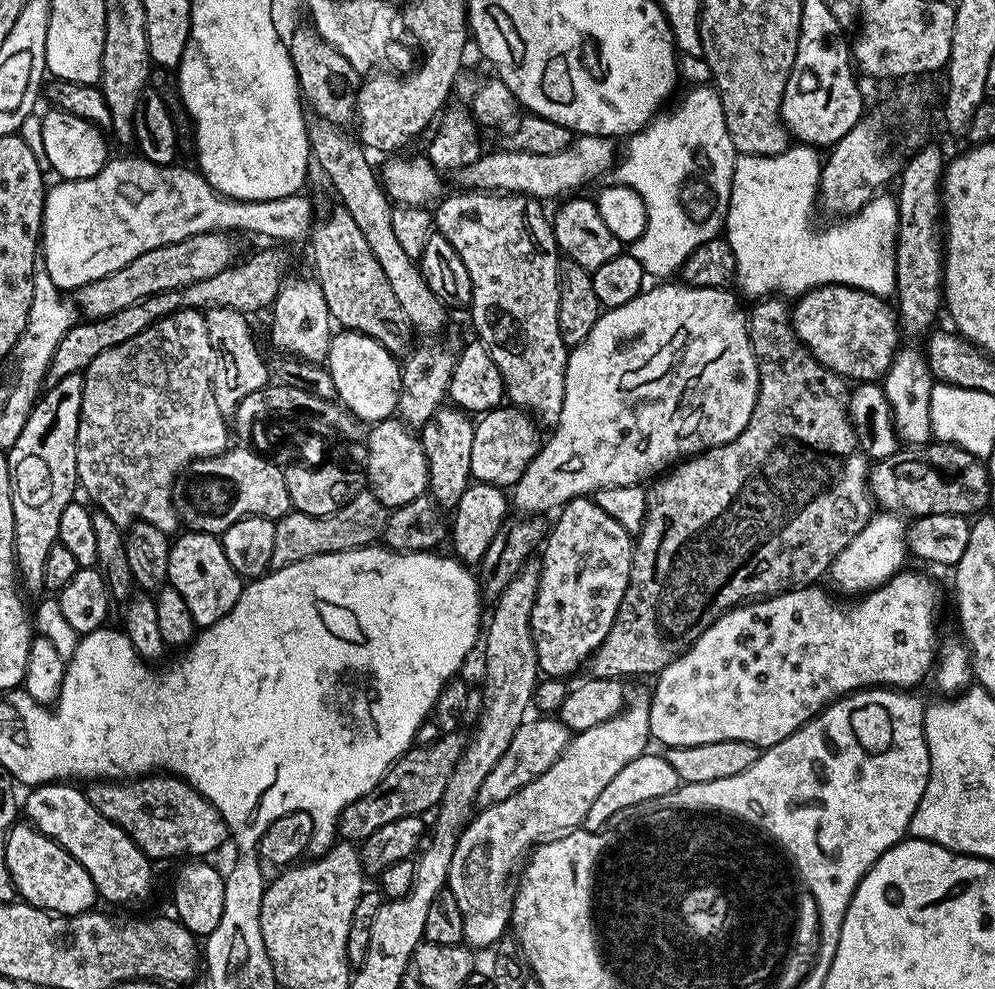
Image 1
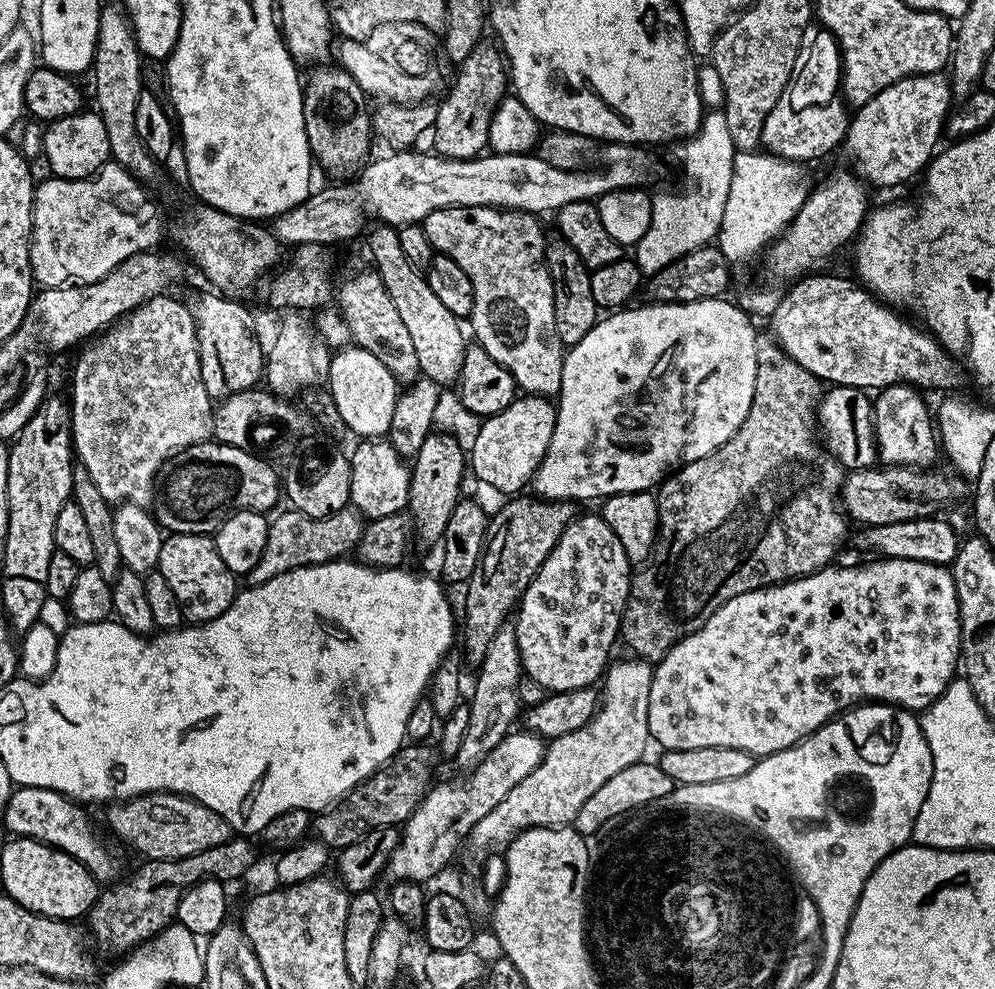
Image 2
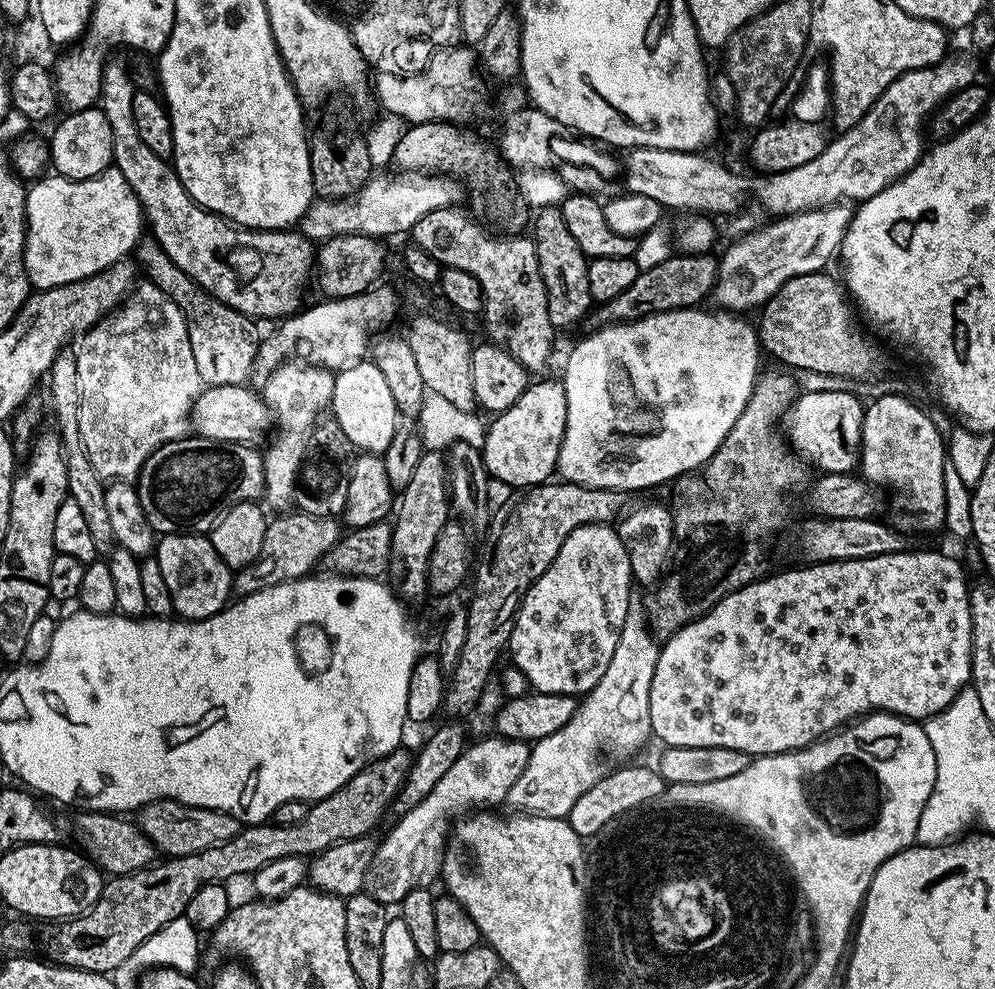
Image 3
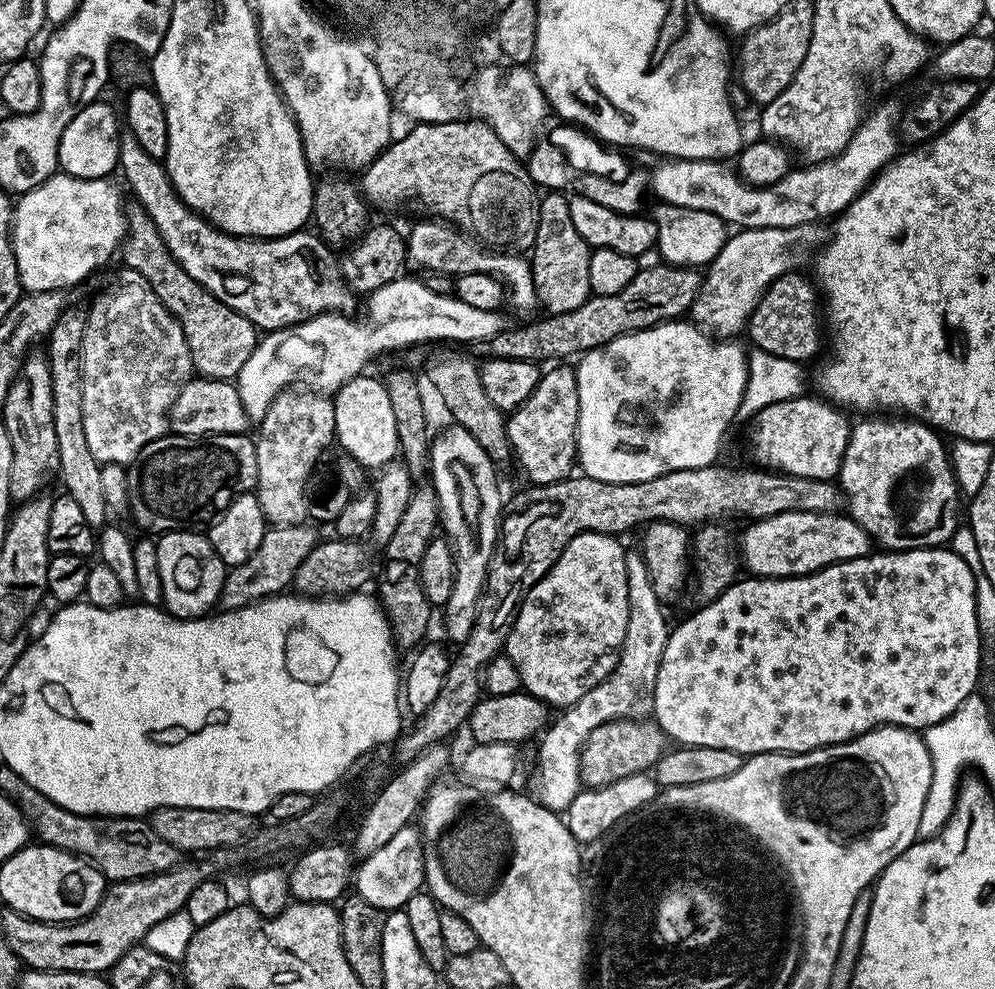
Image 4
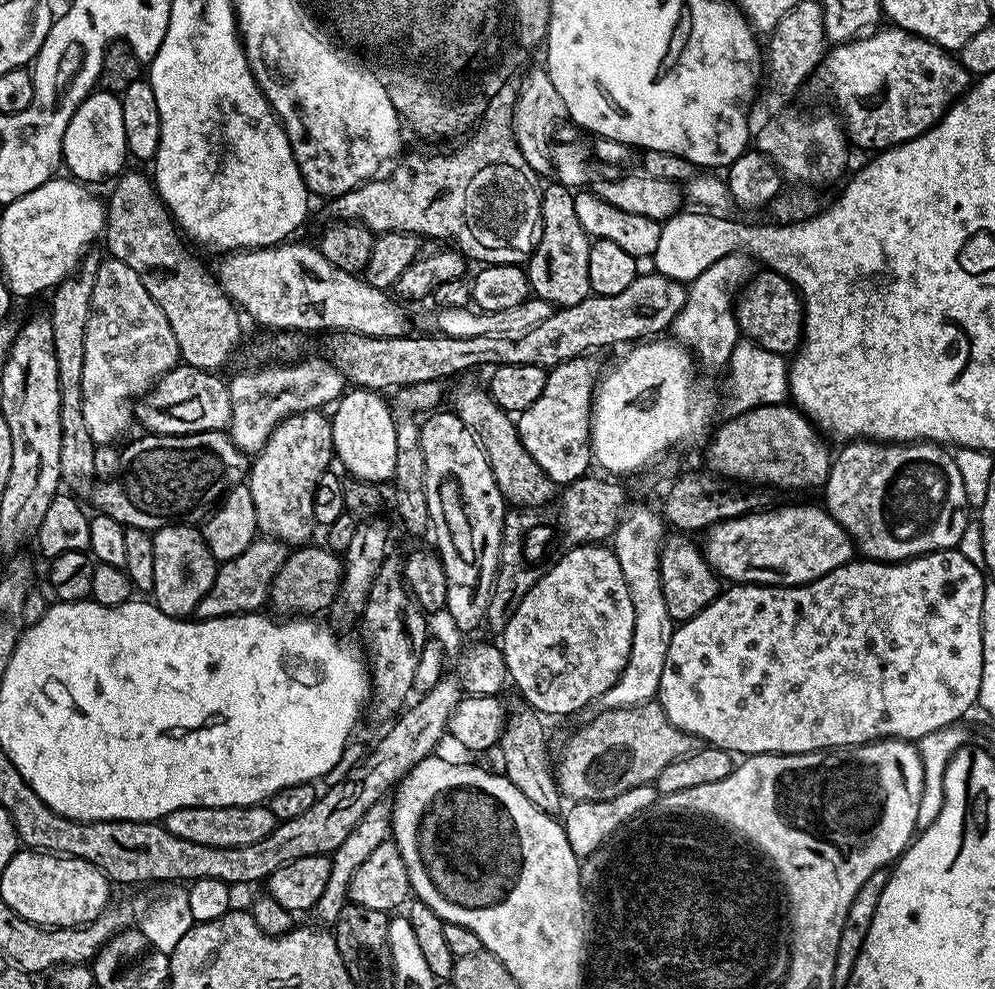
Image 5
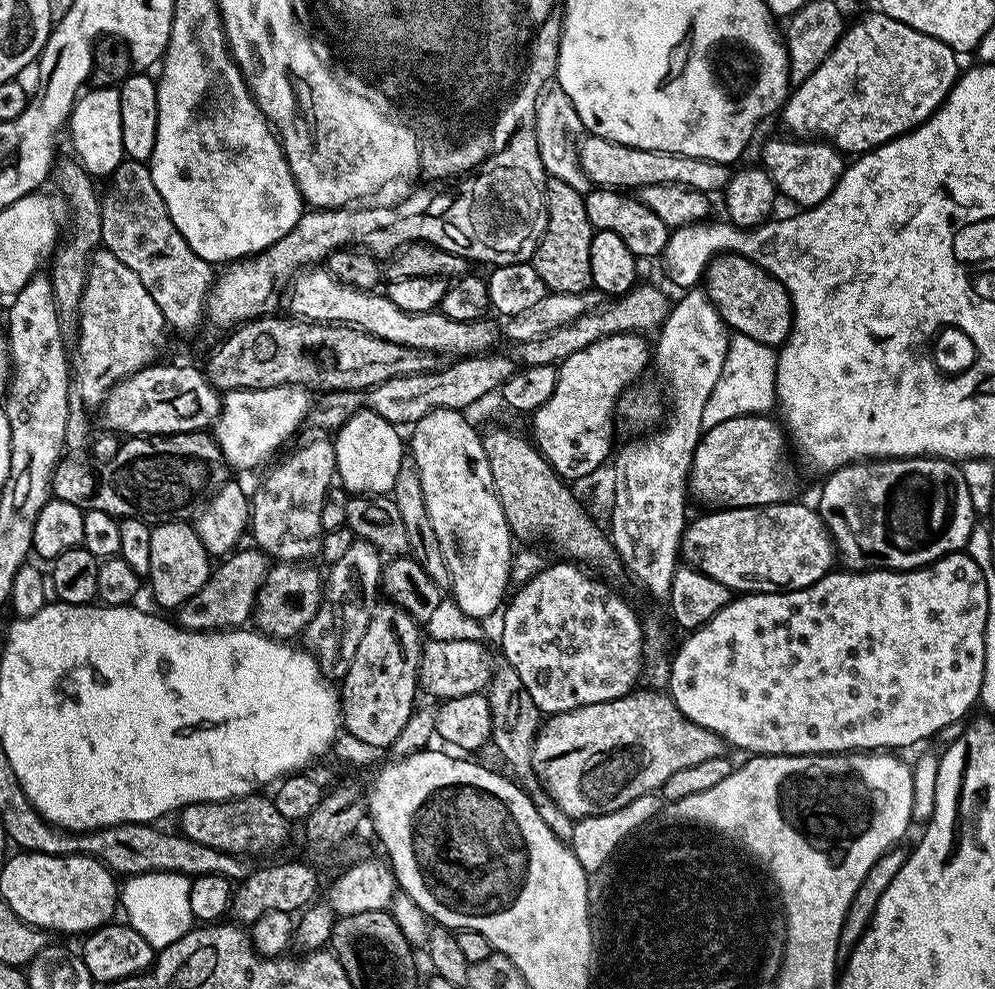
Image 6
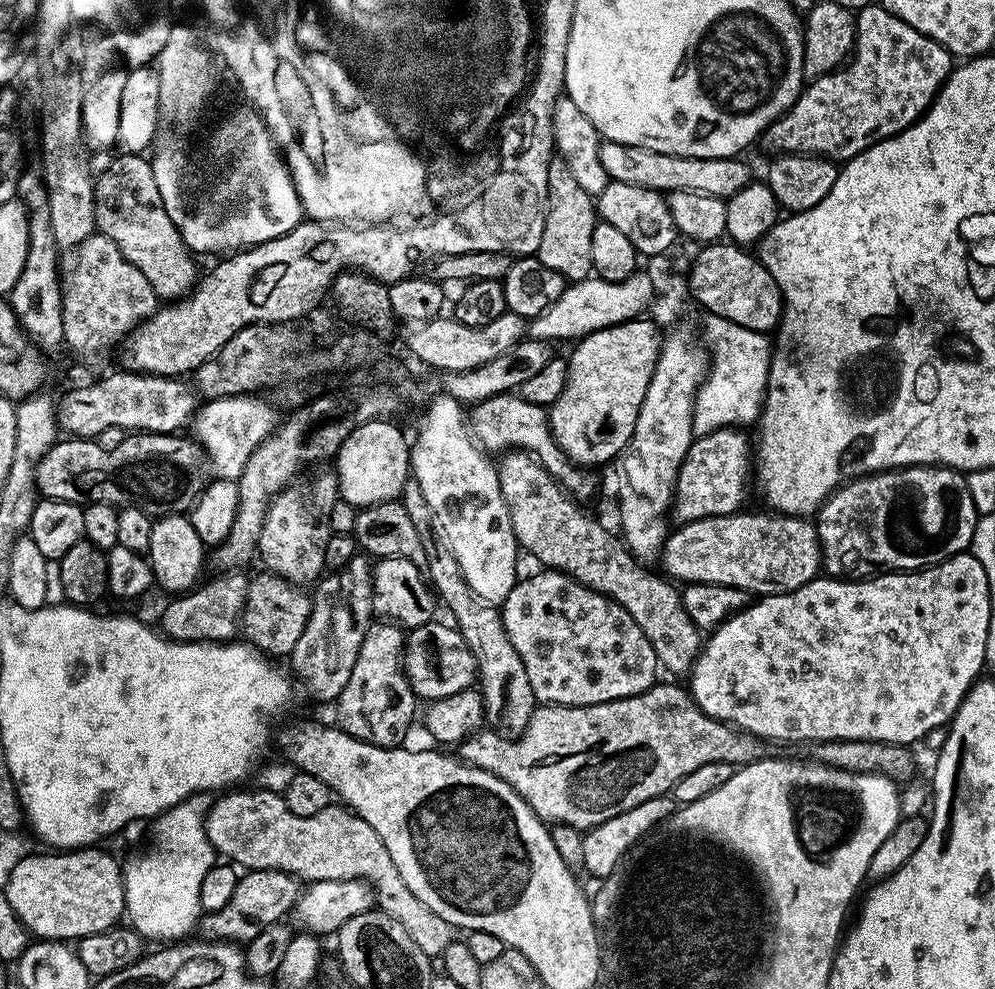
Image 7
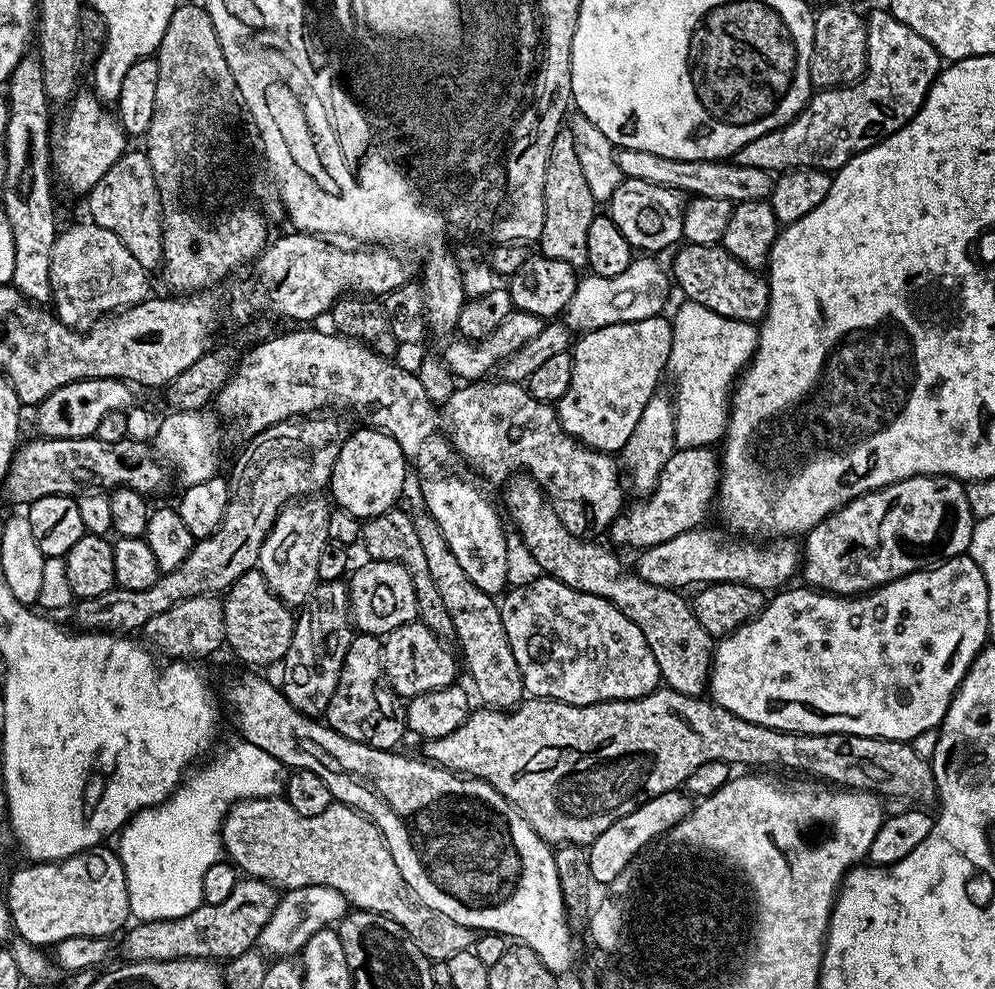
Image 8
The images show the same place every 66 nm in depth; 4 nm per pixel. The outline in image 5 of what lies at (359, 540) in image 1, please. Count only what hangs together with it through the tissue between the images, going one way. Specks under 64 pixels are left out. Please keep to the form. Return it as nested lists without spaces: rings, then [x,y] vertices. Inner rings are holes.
[[[258,538],[238,554],[238,558],[223,561],[216,569],[214,586],[206,598],[198,602],[194,616],[197,620],[213,620],[223,616],[240,616],[243,612],[259,612],[269,603],[268,592],[282,566],[288,560],[290,548],[280,540]]]

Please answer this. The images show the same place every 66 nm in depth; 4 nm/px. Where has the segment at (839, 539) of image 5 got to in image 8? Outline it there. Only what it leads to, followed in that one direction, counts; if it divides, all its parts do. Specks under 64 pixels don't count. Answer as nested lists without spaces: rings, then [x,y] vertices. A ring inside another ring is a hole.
[[[701,526],[698,528],[691,528],[688,532],[683,532],[682,534],[678,534],[678,538],[670,538],[670,542],[662,542],[658,546],[654,546],[653,548],[646,548],[643,549],[639,553],[640,556],[636,560],[636,565],[634,565],[634,571],[637,575],[639,575],[642,579],[644,579],[648,583],[653,583],[654,586],[666,587],[675,590],[685,590],[684,588],[688,588],[691,584],[696,584],[695,586],[705,586],[711,584],[720,584],[720,583],[738,583],[738,584],[745,584],[748,587],[759,588],[763,590],[780,590],[785,587],[789,583],[787,582],[788,579],[791,578],[792,575],[797,575],[798,569],[801,567],[802,564],[802,548],[799,543],[795,539],[792,538],[772,538],[767,541],[768,545],[764,544],[752,544],[756,542],[749,542],[747,539],[744,538],[736,538],[740,540],[727,540],[726,537],[723,536],[720,532],[715,532],[714,529],[708,528],[709,526]]]

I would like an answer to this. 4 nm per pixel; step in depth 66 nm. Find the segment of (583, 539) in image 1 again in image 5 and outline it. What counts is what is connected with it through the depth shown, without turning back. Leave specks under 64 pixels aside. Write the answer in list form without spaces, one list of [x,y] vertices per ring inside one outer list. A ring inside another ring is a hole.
[[[600,542],[579,544],[578,547],[571,548],[569,552],[564,553],[560,557],[560,561],[529,590],[526,598],[522,598],[519,606],[512,611],[512,617],[508,619],[508,623],[502,629],[502,635],[504,635],[502,647],[511,683],[514,688],[516,684],[517,690],[524,695],[525,702],[523,703],[529,709],[535,709],[545,717],[572,716],[575,712],[582,711],[587,704],[595,705],[600,696],[606,694],[606,690],[610,690],[610,686],[614,686],[614,682],[618,682],[618,678],[630,658],[630,646],[634,638],[634,602],[630,602],[630,590],[626,586],[626,578],[622,578],[622,566],[618,566],[616,553],[612,551],[611,547]]]

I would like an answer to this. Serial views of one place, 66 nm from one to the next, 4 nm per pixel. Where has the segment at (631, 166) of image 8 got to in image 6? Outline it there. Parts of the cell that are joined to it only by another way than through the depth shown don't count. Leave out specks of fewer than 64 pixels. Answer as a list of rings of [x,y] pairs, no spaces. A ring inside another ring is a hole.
[[[587,135],[578,146],[579,166],[593,185],[612,187],[617,190],[639,190],[646,185],[678,184],[693,186],[699,192],[715,194],[722,192],[731,178],[731,169],[710,160],[692,159],[672,153],[644,151],[610,143],[601,136]]]

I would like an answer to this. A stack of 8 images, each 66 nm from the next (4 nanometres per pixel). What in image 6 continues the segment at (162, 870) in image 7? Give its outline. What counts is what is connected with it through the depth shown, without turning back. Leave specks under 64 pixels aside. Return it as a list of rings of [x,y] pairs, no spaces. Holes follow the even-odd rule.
[[[147,872],[137,876],[129,876],[123,881],[118,892],[118,904],[126,915],[126,923],[146,942],[150,942],[153,950],[170,946],[170,942],[178,942],[186,933],[192,931],[194,921],[190,910],[190,886],[192,880],[181,872]]]

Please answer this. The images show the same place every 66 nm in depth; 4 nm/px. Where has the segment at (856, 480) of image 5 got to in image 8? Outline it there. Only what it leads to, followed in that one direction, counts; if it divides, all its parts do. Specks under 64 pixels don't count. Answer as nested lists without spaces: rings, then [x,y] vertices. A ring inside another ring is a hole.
[[[911,476],[899,480],[877,492],[854,498],[806,533],[802,540],[803,583],[836,596],[862,596],[921,568],[931,568],[942,560],[965,555],[973,523],[966,487],[961,481],[952,476]]]

